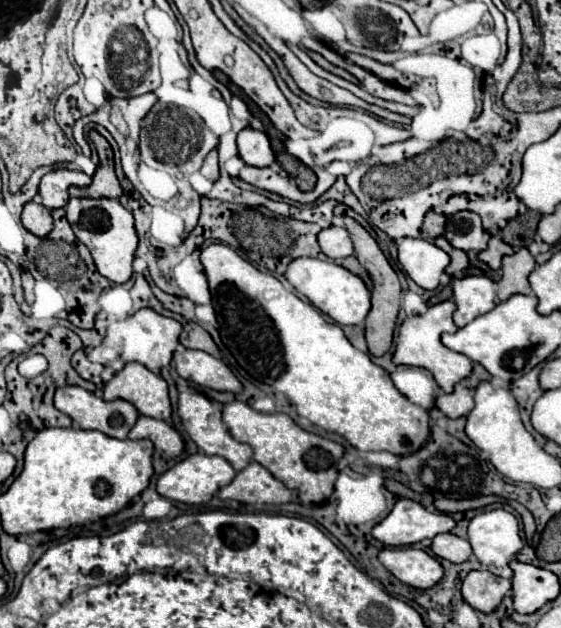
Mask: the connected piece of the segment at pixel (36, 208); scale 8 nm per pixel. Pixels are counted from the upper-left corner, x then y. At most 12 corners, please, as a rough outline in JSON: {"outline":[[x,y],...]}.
{"outline":[[29,201],[23,207],[23,227],[37,237],[53,229],[51,213]]}

